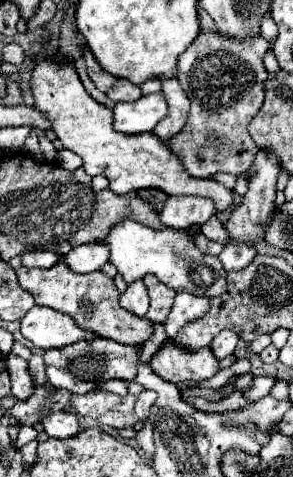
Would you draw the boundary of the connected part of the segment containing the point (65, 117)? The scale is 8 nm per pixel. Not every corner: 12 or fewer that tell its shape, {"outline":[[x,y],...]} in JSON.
{"outline":[[73,63],[33,69],[35,109],[113,193],[159,189],[215,201],[153,133],[121,135]]}

